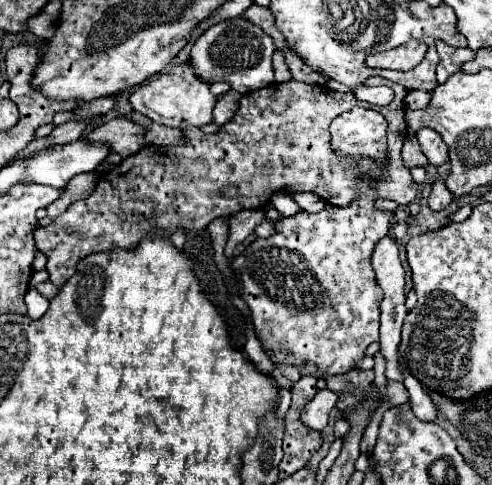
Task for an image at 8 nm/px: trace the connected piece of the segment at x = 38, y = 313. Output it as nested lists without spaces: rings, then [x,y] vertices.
[[[30,287],[30,291],[26,293],[26,307],[28,307],[28,317],[30,319],[40,319],[44,313],[46,313],[46,309],[48,309],[48,299],[44,299],[34,287]]]

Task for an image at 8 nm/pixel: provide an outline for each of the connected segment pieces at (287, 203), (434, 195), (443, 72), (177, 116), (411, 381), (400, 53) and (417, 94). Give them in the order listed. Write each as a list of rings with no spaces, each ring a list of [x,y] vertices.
[[[274,193],[274,197],[270,199],[270,203],[274,205],[274,209],[282,215],[282,217],[292,217],[298,211],[298,205],[294,203],[292,195],[288,193]]]
[[[436,181],[436,183],[432,185],[432,193],[430,193],[430,197],[428,197],[428,207],[430,207],[432,211],[442,211],[442,209],[446,209],[450,203],[452,203],[452,199],[450,199],[450,193],[446,191],[444,181]]]
[[[438,43],[438,57],[440,57],[440,63],[436,67],[438,83],[442,83],[446,77],[450,77],[456,71],[462,71],[462,65],[466,61],[472,61],[474,55],[476,53],[470,51],[468,47],[452,49],[452,47],[446,47],[446,43]]]
[[[180,63],[172,67],[172,71],[162,73],[160,77],[138,85],[134,93],[130,95],[130,105],[134,111],[142,113],[144,117],[152,119],[154,123],[186,129],[186,127],[202,127],[206,123],[212,123],[212,109],[216,105],[218,97],[210,93],[210,83],[204,83],[196,77],[190,63]]]
[[[406,373],[406,383],[404,383],[404,387],[406,387],[408,393],[410,393],[410,407],[412,407],[414,415],[416,415],[418,419],[422,419],[422,421],[434,421],[436,415],[438,415],[438,411],[436,411],[432,399],[430,399],[430,397],[426,395],[426,391],[422,389],[422,385],[420,385],[410,373]]]
[[[410,39],[408,43],[386,51],[386,53],[374,53],[366,57],[366,65],[368,67],[376,67],[376,69],[394,69],[394,71],[408,71],[414,69],[426,55],[426,45],[422,41]]]
[[[408,91],[404,103],[408,109],[422,109],[426,107],[426,103],[430,101],[430,93],[426,91]]]

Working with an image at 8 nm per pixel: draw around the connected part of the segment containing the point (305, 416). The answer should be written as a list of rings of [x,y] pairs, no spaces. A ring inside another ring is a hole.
[[[322,389],[314,395],[314,399],[310,399],[310,403],[306,403],[306,407],[302,409],[300,421],[310,427],[312,431],[322,431],[328,423],[328,413],[332,411],[334,403],[336,403],[338,395],[332,393],[330,389]]]

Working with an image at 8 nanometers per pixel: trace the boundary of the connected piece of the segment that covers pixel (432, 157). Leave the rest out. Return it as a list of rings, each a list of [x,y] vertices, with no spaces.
[[[428,127],[420,129],[416,133],[416,139],[422,147],[422,153],[428,157],[430,165],[440,167],[448,161],[448,147],[446,147],[446,143],[442,143],[442,137],[436,131],[430,131]]]

